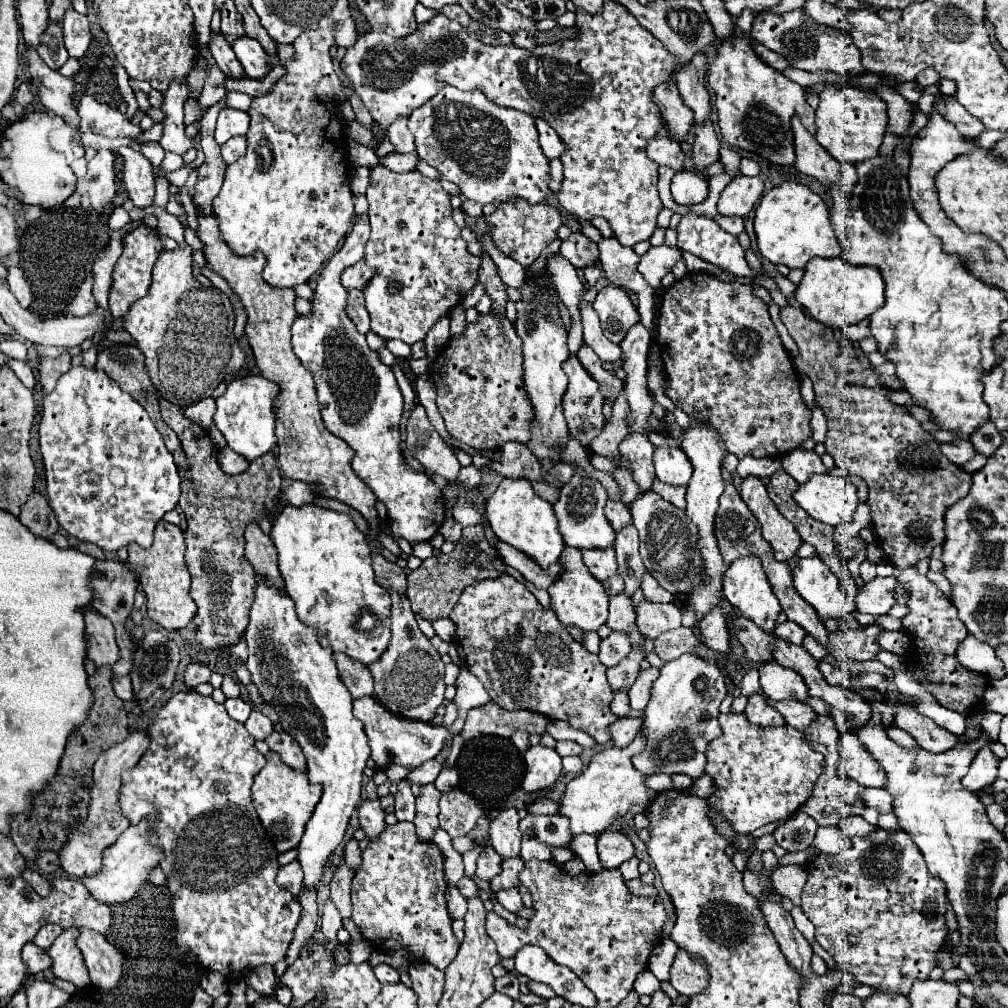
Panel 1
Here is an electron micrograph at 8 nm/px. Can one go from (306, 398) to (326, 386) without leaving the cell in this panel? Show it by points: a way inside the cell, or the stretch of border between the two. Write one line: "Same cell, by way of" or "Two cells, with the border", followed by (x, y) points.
Two cells, with the border (292, 344), (293, 351), (301, 360), (301, 363), (313, 374), (317, 399), (320, 403), (320, 412), (325, 422), (325, 427), (333, 435), (343, 440)

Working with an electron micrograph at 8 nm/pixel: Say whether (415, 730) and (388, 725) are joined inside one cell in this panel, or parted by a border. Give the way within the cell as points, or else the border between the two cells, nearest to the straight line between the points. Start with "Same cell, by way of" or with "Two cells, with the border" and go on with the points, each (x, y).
Same cell, by way of (401, 728)

